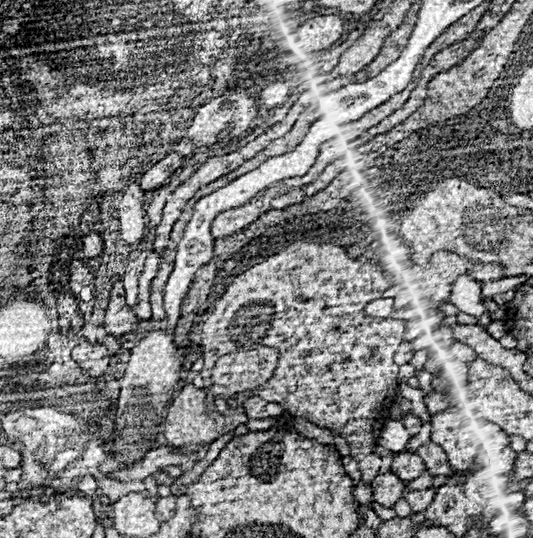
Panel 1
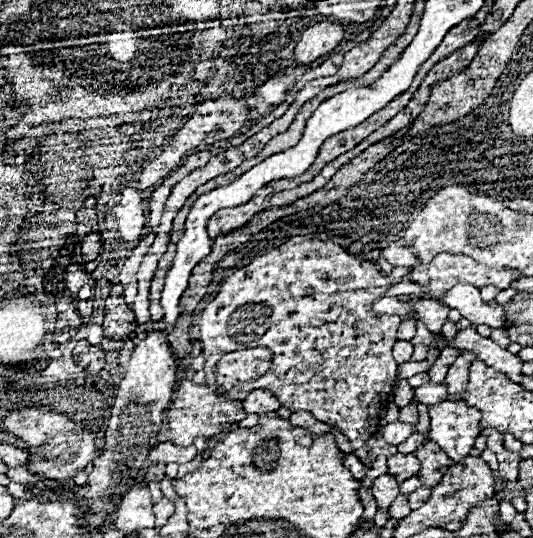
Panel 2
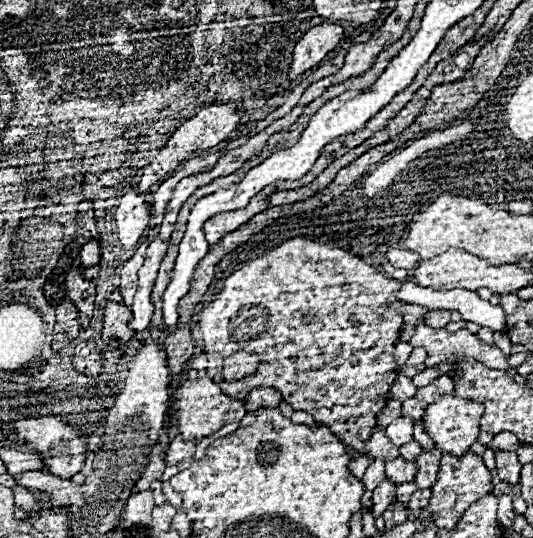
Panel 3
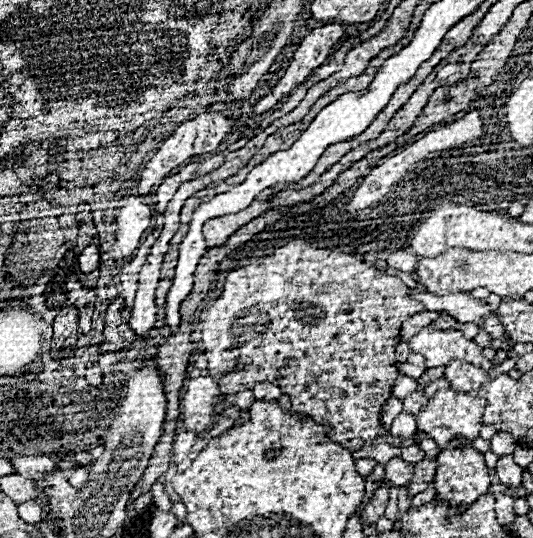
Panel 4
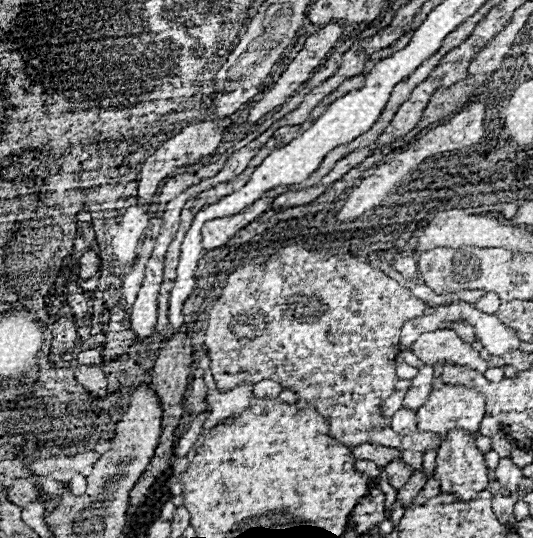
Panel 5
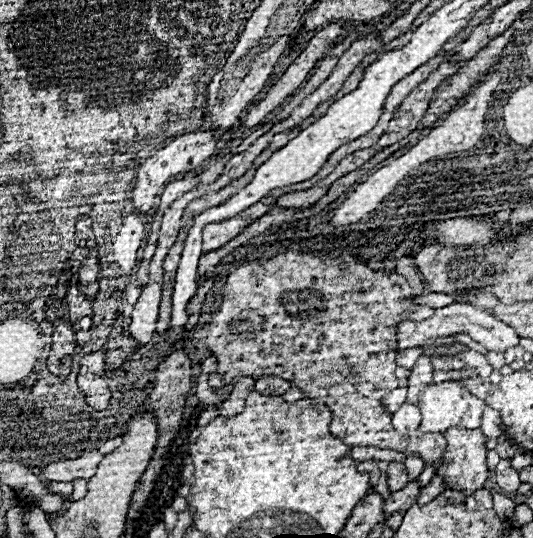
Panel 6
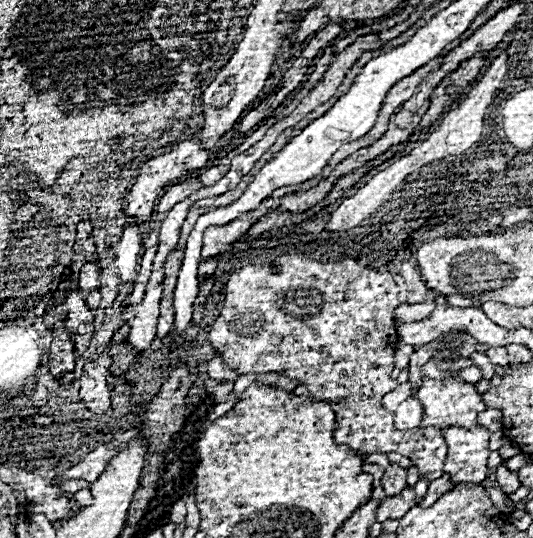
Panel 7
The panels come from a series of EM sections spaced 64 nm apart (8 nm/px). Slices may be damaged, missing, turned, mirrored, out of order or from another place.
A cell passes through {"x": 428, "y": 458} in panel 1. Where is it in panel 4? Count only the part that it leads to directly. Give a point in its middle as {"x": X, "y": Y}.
{"x": 426, "y": 469}

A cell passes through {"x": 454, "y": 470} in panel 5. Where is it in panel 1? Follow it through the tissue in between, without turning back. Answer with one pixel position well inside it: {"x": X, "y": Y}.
{"x": 465, "y": 502}

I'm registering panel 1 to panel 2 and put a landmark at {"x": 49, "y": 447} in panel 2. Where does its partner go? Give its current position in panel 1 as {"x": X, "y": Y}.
{"x": 50, "y": 451}

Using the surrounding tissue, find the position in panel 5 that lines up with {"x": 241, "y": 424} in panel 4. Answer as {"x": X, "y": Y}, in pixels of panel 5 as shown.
{"x": 241, "y": 424}

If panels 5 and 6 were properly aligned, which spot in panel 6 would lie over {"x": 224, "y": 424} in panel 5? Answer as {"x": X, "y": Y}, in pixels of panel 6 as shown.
{"x": 224, "y": 424}

